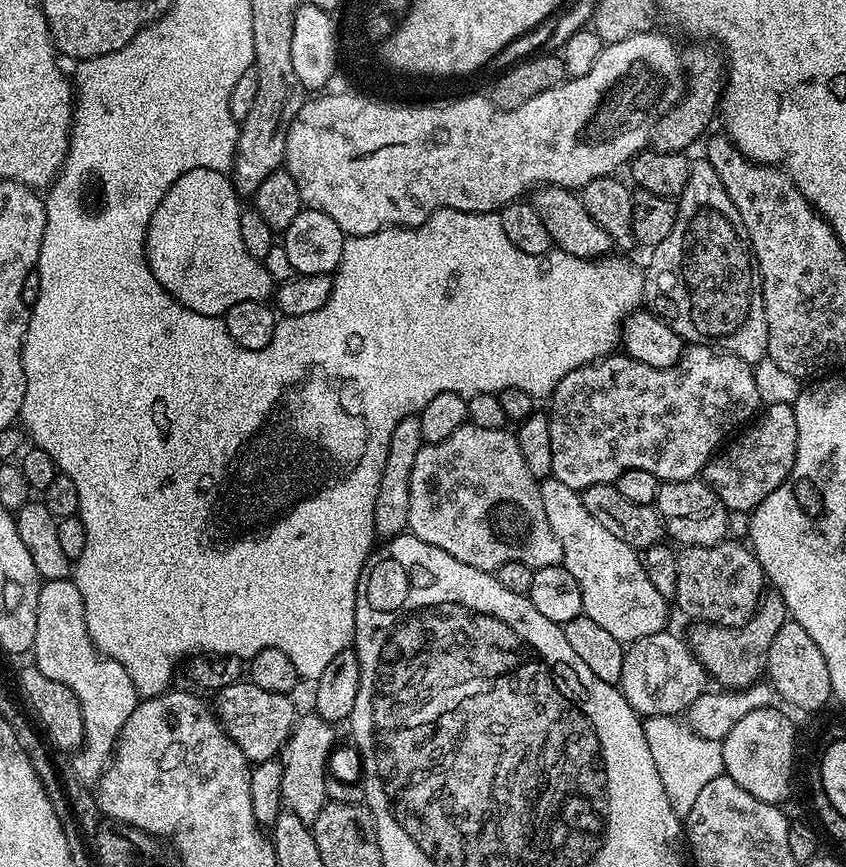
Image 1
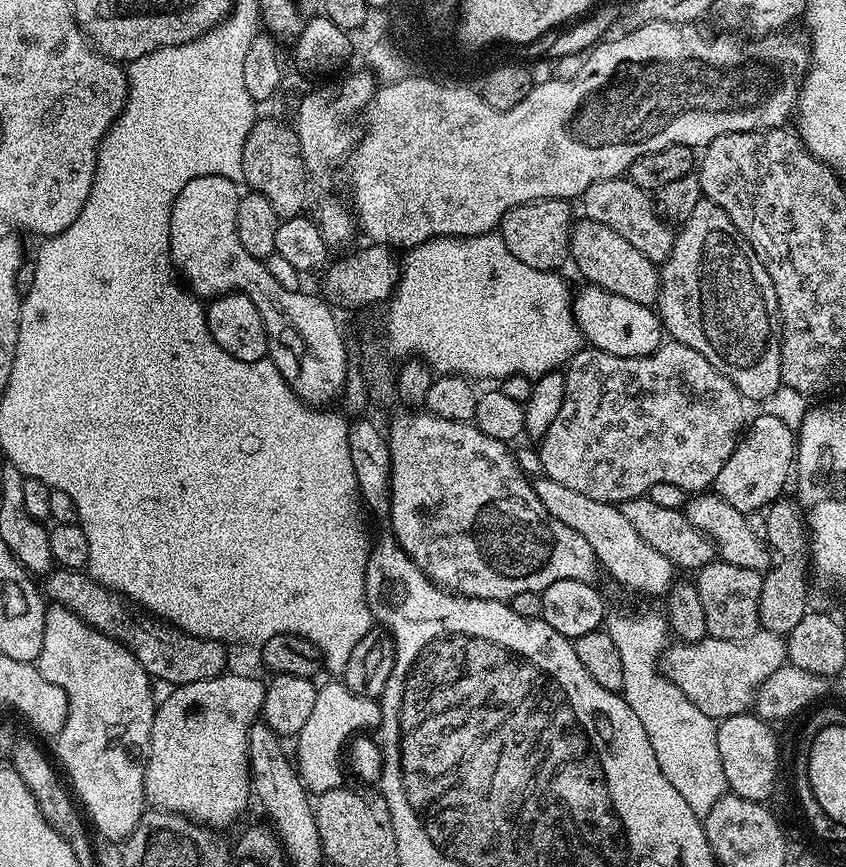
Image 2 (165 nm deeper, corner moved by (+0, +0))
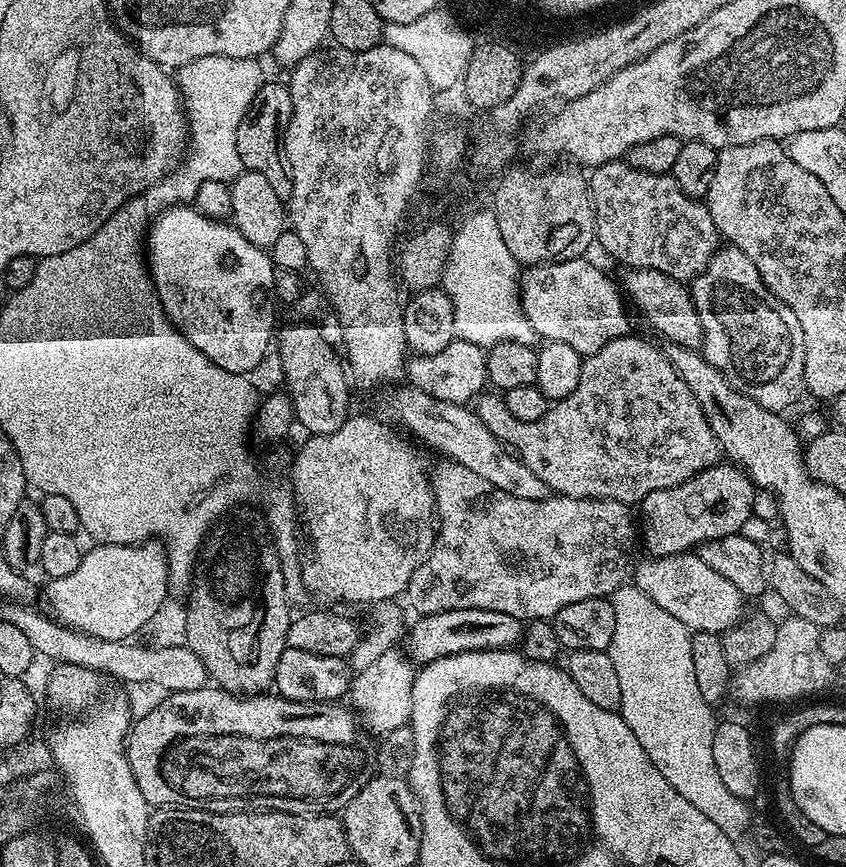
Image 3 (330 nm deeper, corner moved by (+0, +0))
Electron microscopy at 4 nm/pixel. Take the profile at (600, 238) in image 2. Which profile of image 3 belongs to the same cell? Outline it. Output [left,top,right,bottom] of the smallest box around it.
[623,268,704,349]

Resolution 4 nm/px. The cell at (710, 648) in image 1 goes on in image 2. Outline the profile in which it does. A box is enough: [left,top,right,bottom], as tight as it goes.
[758,498,810,634]

